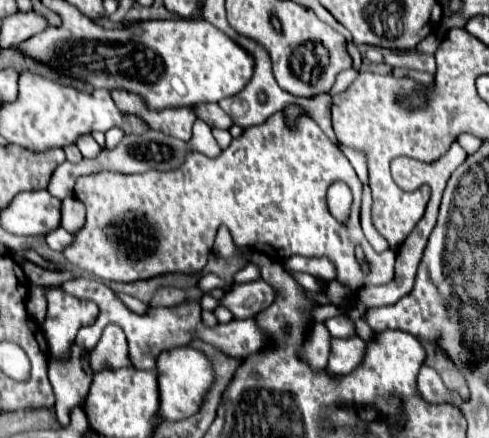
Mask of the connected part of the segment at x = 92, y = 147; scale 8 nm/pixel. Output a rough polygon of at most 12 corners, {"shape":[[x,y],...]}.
{"shape":[[91,134],[80,136],[76,146],[84,158],[95,158],[101,147]]}

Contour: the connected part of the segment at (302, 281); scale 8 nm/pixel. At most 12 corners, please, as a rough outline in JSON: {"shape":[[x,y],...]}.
{"shape":[[307,273],[292,276],[305,290],[324,292],[317,277]]}

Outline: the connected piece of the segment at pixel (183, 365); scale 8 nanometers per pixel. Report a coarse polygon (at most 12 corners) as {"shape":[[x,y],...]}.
{"shape":[[191,346],[157,360],[159,412],[197,414],[215,382],[209,358]]}

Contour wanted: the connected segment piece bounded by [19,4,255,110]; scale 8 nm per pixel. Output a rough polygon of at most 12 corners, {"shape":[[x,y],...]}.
{"shape":[[71,4],[19,50],[151,110],[235,96],[255,60],[207,20],[105,30]]}

